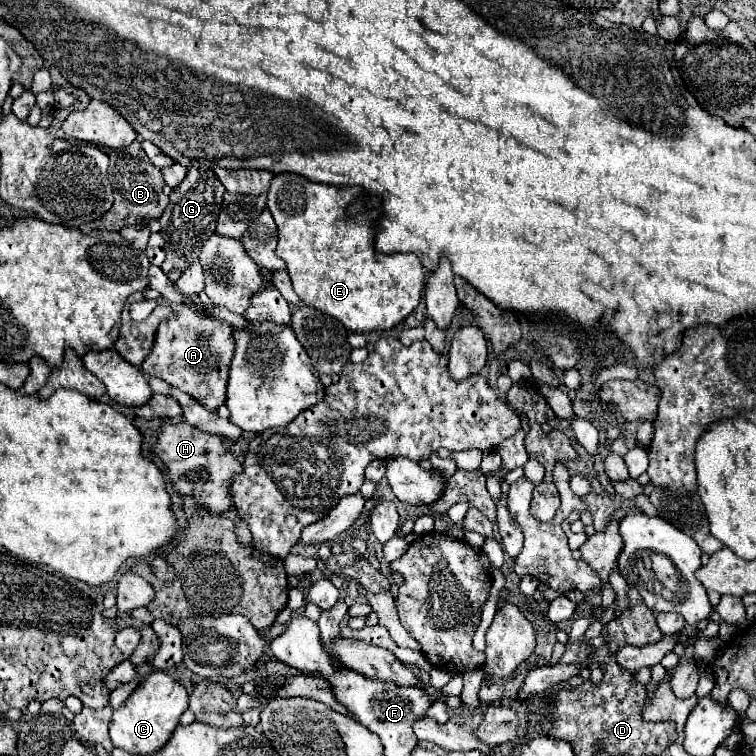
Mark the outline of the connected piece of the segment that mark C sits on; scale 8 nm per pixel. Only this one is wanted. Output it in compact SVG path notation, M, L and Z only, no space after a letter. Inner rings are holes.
M153 671L149 677L129 695L129 699L113 713L109 735L115 747L131 755L155 755L171 739L179 725L181 713L187 709L187 691L165 671Z

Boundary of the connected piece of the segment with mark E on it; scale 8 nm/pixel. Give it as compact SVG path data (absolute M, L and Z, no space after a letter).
M281 173L275 175L271 181L271 189L267 193L267 207L279 229L277 255L287 263L293 289L301 297L301 301L321 313L339 319L353 333L387 331L401 323L419 305L425 271L419 259L411 253L375 253L373 221L379 217L379 211L365 211L351 219L345 217L347 203L351 203L359 193L361 189L357 187L337 189L331 185L313 183L295 173Z

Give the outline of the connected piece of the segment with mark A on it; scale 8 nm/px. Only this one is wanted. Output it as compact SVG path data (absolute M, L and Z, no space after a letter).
M173 305L175 317L161 321L151 355L143 361L143 373L159 377L199 401L205 409L217 411L225 403L227 367L231 361L231 325L199 315L187 305Z

